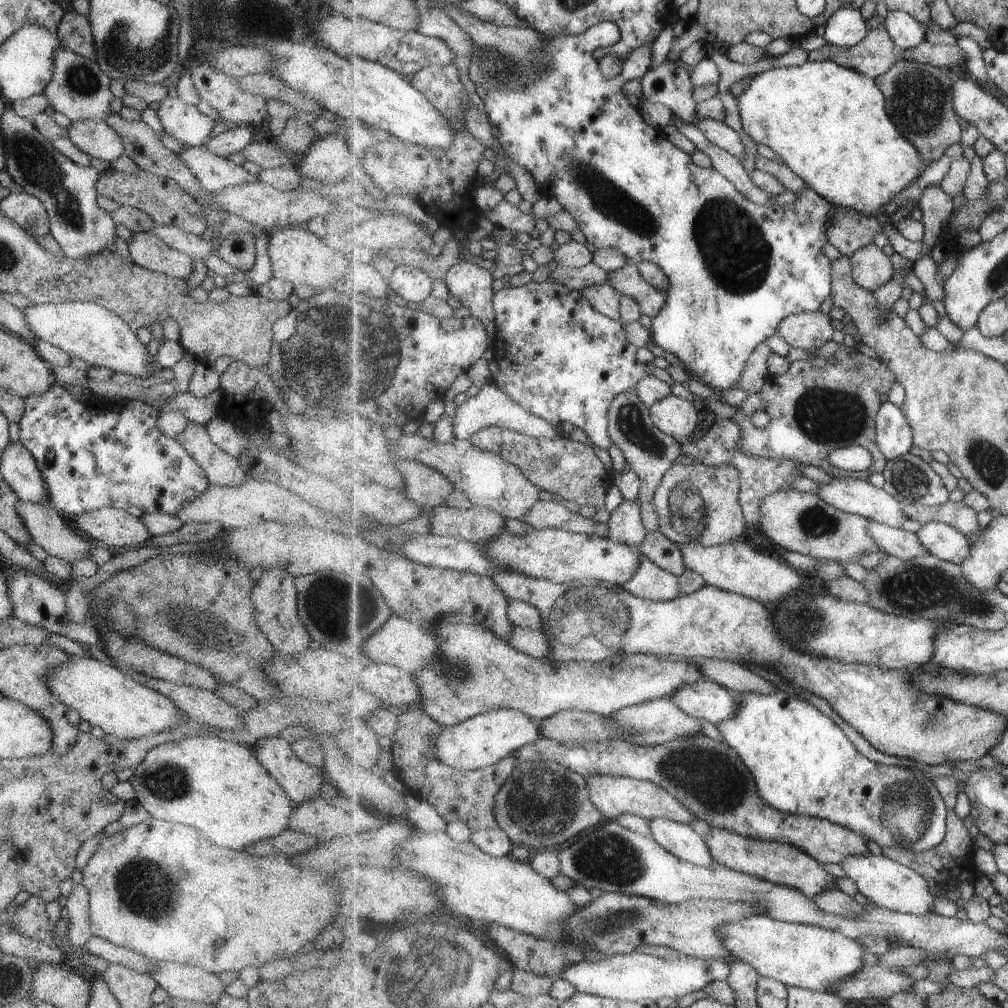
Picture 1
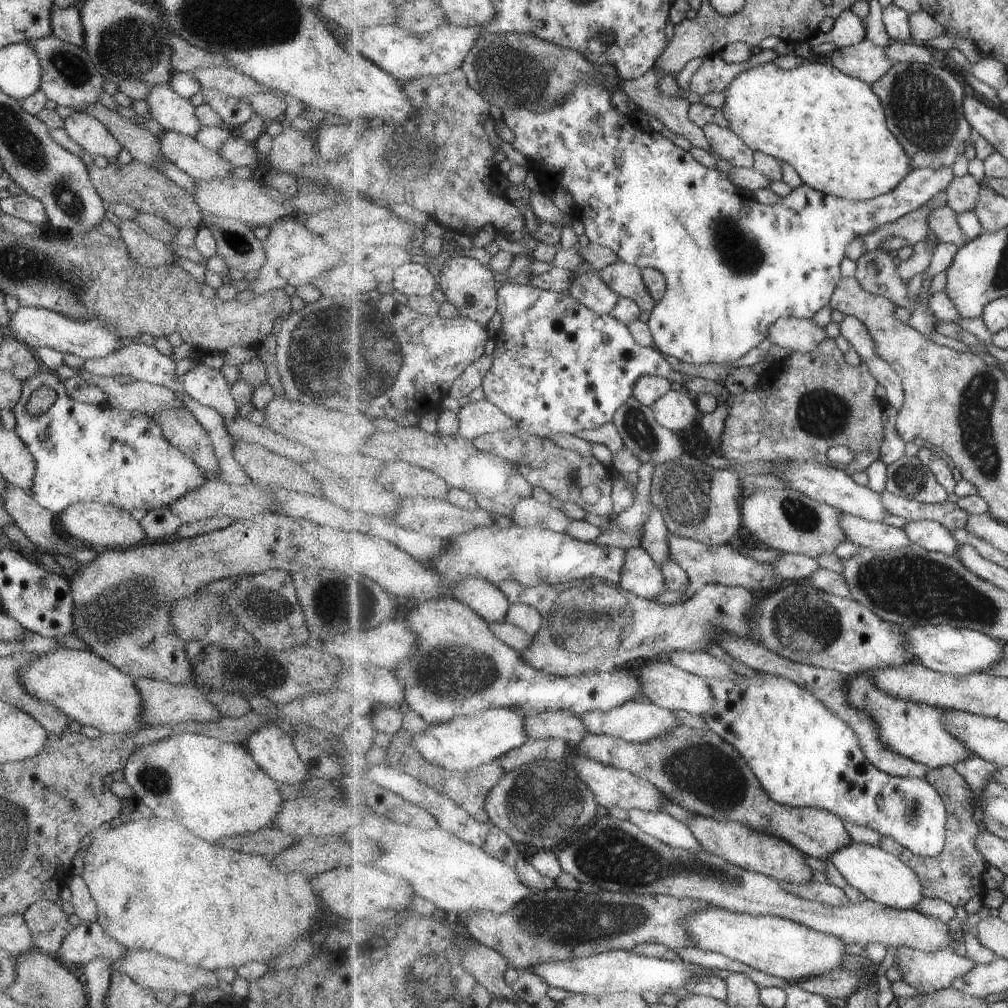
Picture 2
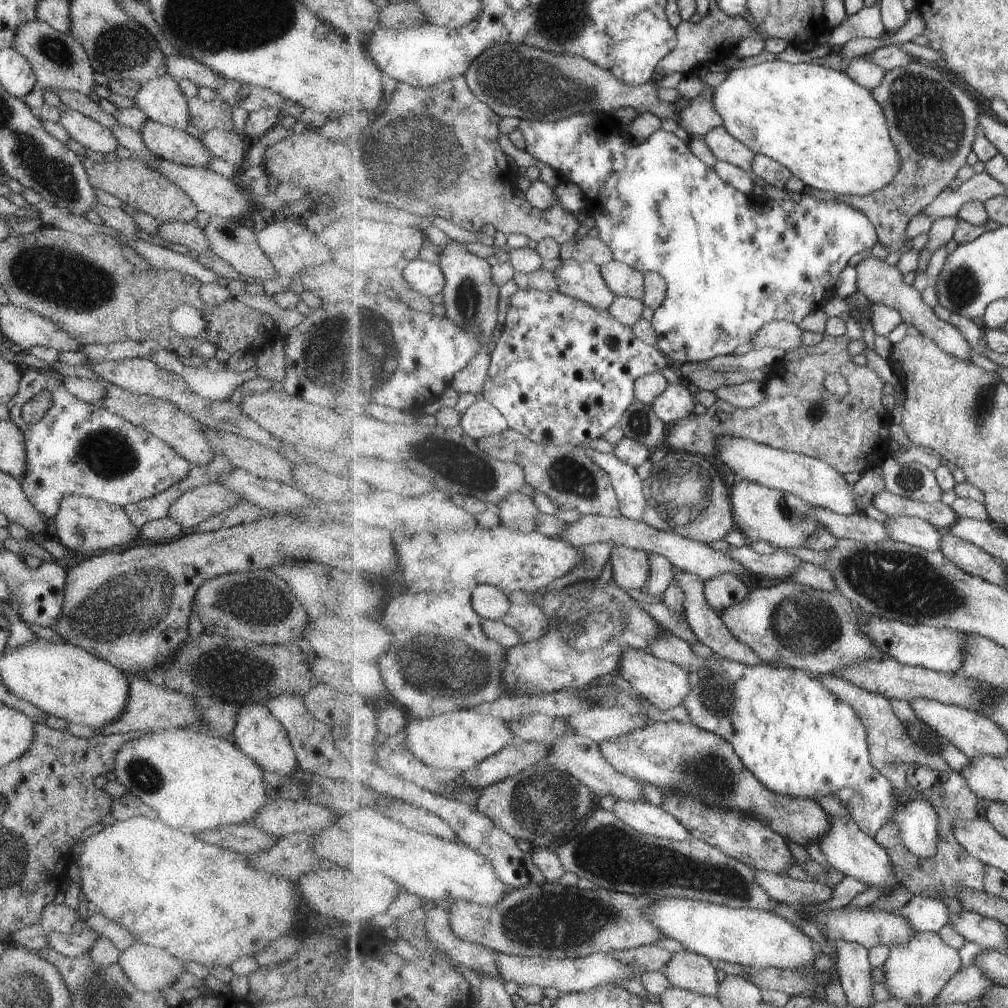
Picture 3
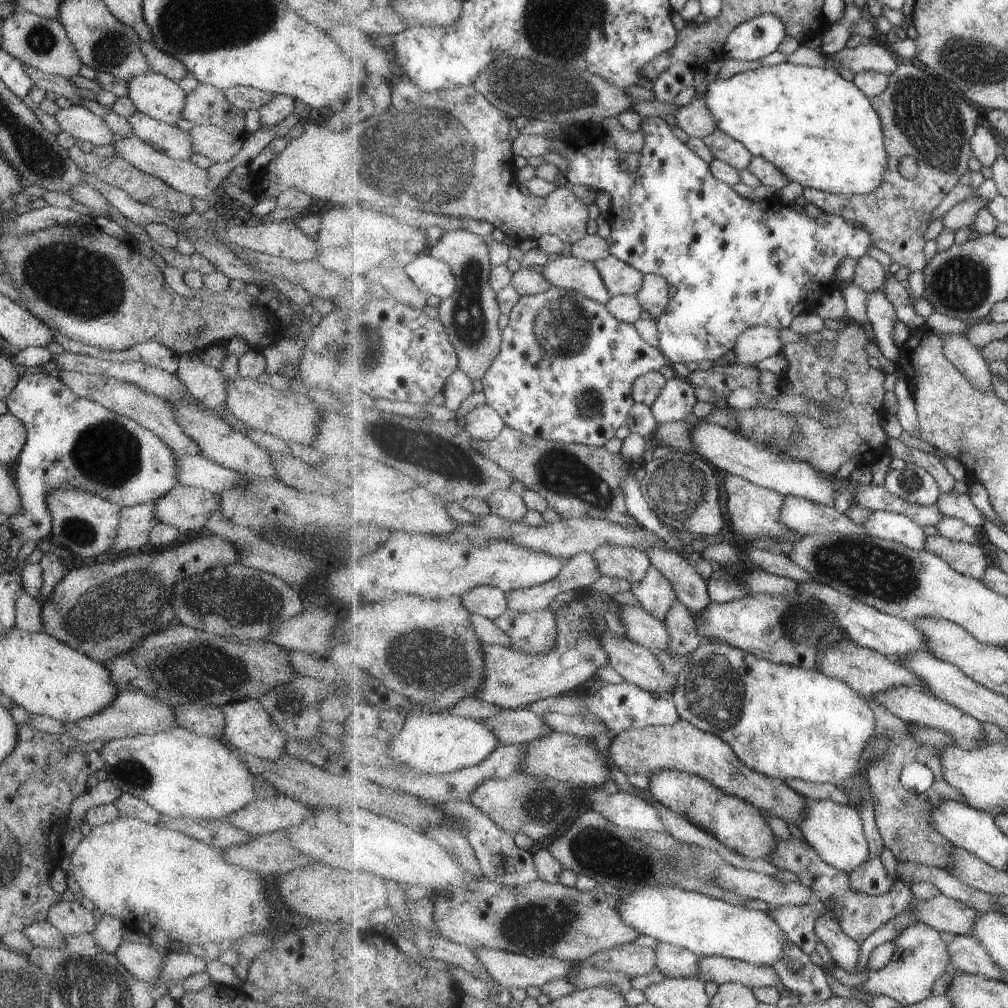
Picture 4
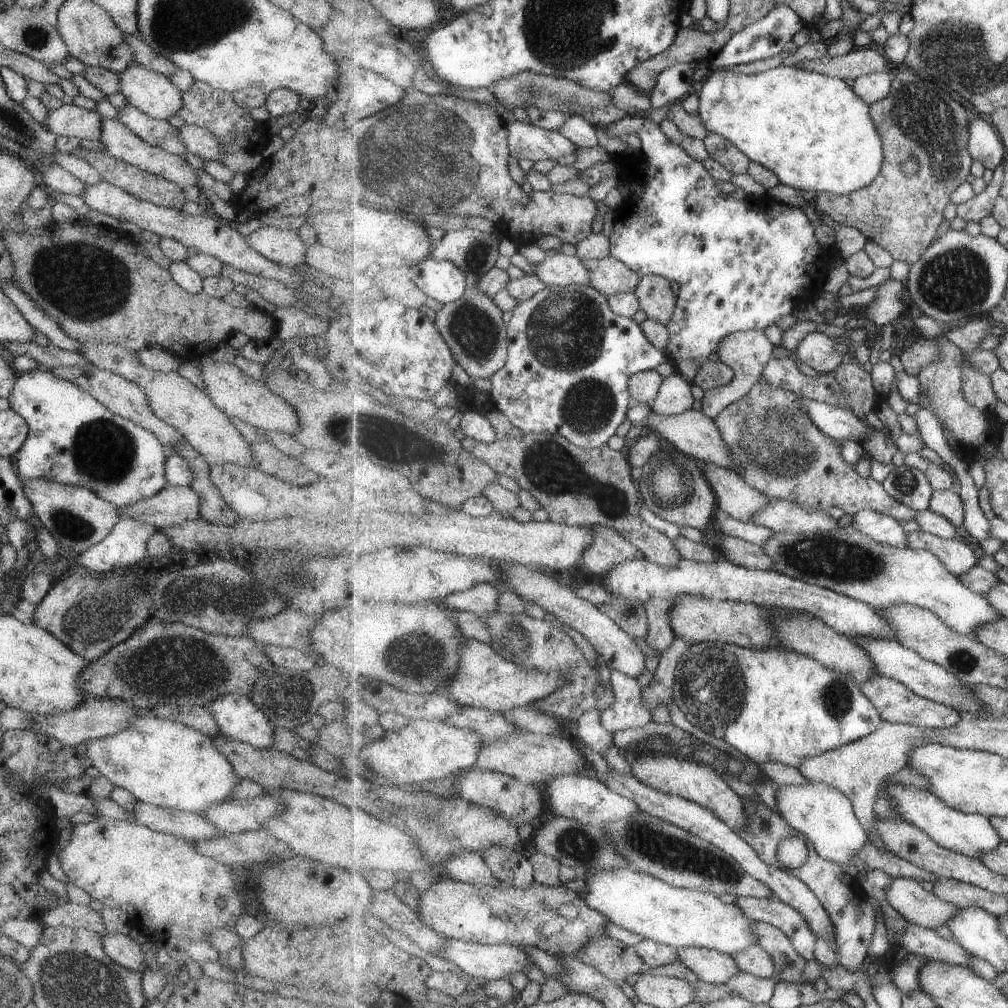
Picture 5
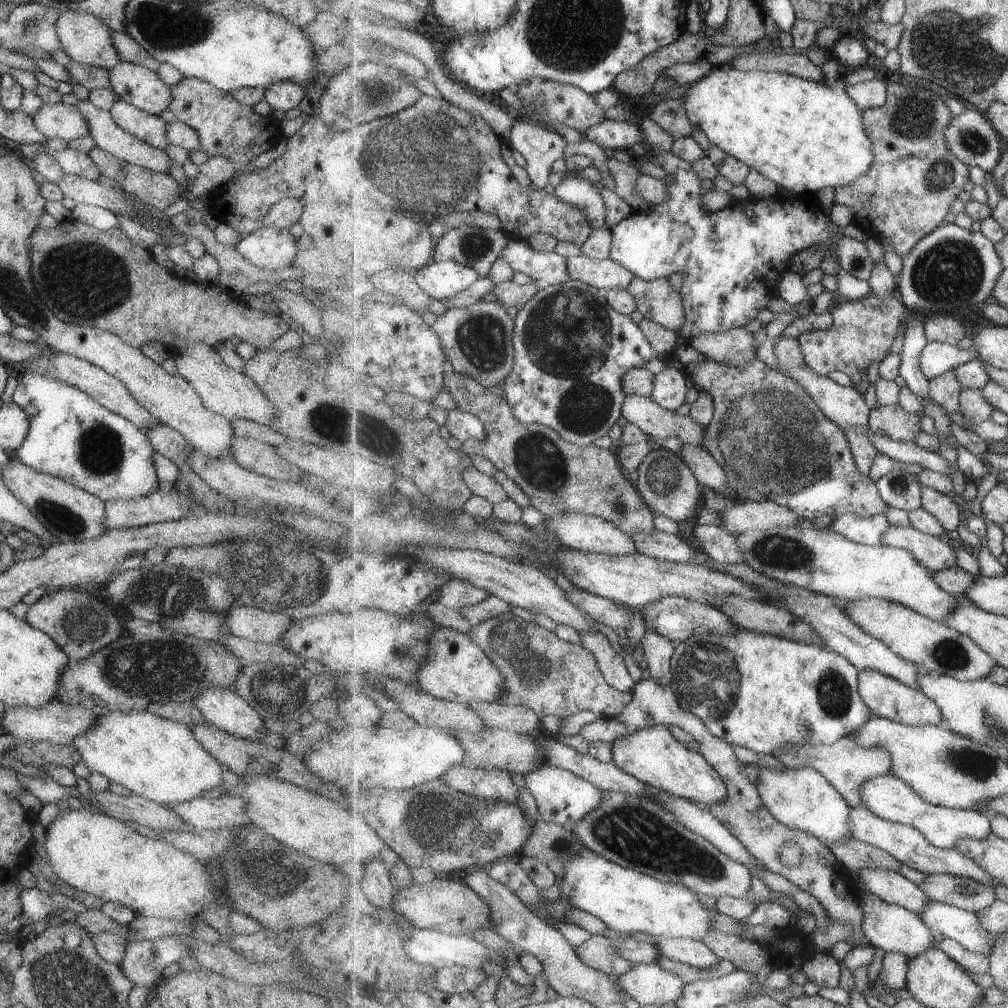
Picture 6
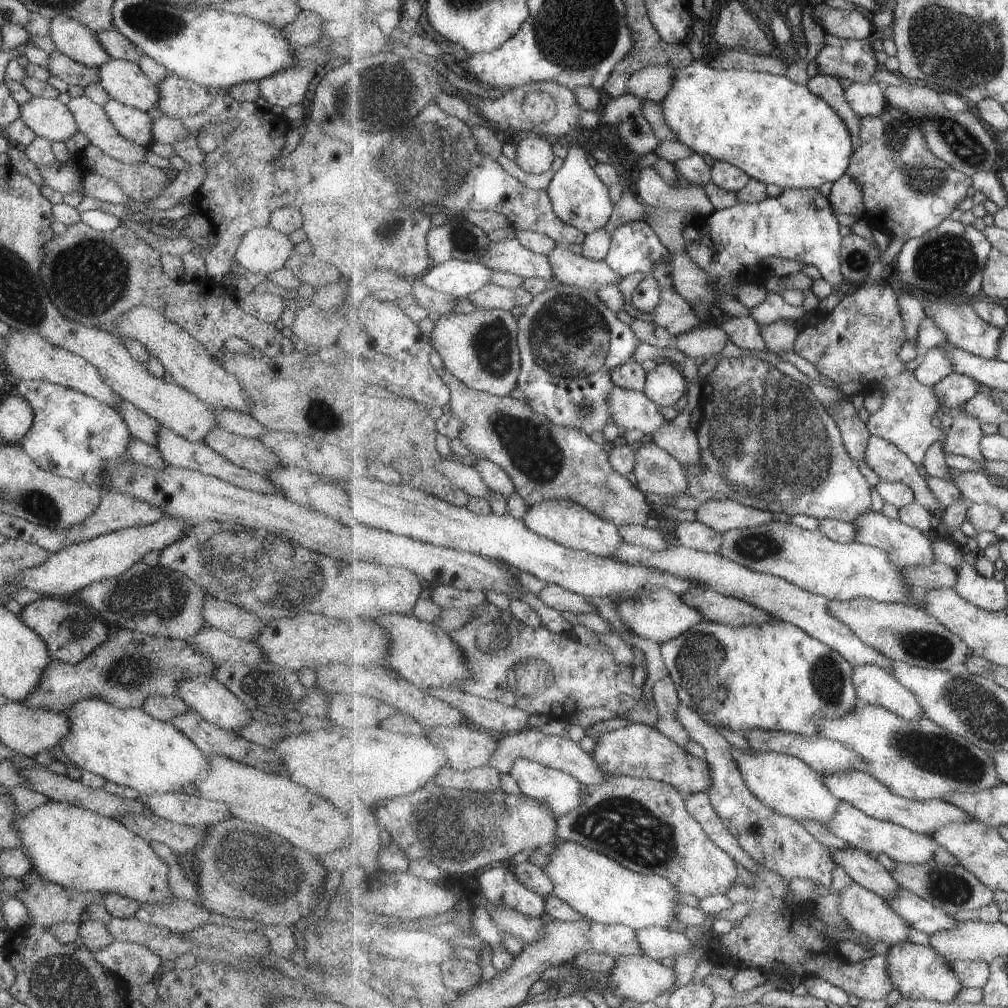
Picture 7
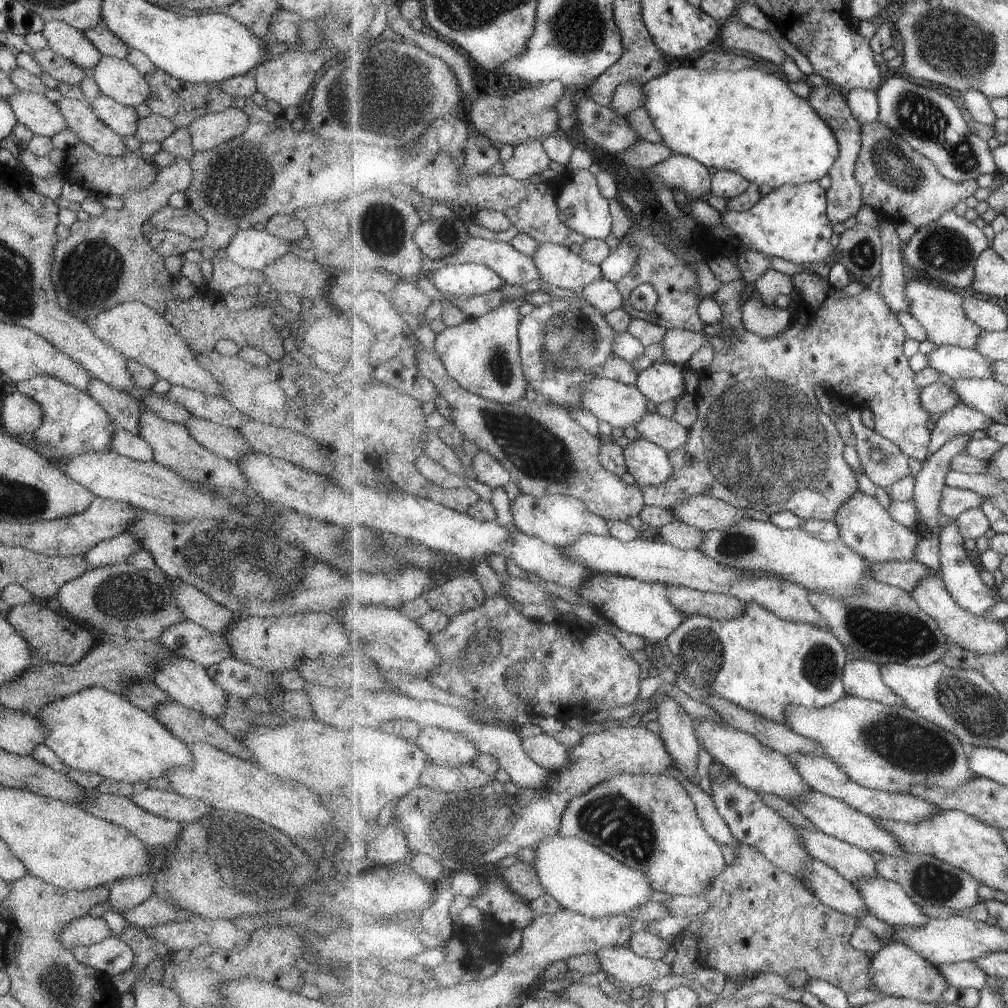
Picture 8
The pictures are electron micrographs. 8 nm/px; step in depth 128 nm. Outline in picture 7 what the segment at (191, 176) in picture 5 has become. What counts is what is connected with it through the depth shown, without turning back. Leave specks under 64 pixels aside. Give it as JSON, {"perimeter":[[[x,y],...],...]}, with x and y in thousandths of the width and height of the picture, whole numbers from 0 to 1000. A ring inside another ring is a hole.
{"perimeter":[[[83,93],[79,96],[69,96],[64,105],[76,124],[76,130],[87,137],[88,143],[123,162],[144,160],[142,153],[146,148],[121,136],[111,121],[108,121],[102,108]]]}

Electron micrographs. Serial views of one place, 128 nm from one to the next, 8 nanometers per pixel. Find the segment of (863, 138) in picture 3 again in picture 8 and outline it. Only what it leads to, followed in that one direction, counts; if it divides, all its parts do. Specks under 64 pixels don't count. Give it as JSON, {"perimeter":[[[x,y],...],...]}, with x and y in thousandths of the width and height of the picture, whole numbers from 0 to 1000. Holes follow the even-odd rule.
{"perimeter":[[[687,64],[674,65],[642,81],[638,91],[645,95],[640,107],[646,111],[650,127],[660,137],[658,142],[668,147],[668,151],[686,155],[711,170],[731,171],[754,185],[762,184],[769,188],[779,183],[812,181],[816,175],[823,175],[834,155],[833,140],[826,125],[803,103],[803,98],[796,99],[785,90],[779,79],[751,67],[703,70]]]}

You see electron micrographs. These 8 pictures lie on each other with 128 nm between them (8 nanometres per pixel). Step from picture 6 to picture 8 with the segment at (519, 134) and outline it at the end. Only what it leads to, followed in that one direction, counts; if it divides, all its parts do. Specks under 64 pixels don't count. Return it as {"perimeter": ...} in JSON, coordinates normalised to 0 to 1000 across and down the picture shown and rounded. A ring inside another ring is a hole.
{"perimeter":[[[526,138],[513,144],[509,157],[499,160],[500,174],[519,180],[545,167],[547,155],[537,142],[538,139]]]}

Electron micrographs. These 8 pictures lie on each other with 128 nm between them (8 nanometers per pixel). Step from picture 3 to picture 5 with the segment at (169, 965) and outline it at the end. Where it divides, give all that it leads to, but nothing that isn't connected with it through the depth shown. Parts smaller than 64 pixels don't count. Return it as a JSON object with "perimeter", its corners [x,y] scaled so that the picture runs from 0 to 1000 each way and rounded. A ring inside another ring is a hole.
{"perimeter":[[[110,927],[100,930],[101,943],[116,956],[134,964],[146,960],[139,937],[130,933],[127,928]]]}

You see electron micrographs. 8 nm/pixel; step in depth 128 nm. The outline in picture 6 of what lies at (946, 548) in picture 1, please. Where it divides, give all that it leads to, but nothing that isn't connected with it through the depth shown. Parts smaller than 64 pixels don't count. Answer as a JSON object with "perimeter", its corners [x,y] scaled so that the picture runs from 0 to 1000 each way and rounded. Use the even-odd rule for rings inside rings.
{"perimeter":[[[838,509],[830,512],[823,520],[823,526],[855,541],[873,541],[883,522],[877,509],[863,513]]]}

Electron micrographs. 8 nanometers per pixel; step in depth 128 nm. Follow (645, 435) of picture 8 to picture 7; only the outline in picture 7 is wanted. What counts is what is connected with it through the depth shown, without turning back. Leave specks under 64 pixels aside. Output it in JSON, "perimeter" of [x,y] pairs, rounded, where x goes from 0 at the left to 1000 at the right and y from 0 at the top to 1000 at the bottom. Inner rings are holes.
{"perimeter":[[[666,418],[659,421],[655,428],[649,429],[645,438],[664,447],[678,461],[694,461],[696,448],[693,432],[686,423],[674,425]]]}

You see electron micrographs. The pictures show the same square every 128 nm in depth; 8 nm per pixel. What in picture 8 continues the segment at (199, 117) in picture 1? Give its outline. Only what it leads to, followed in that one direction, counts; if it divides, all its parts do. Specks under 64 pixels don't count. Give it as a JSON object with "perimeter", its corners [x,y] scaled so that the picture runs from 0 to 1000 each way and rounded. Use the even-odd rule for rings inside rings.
{"perimeter":[[[101,56],[91,69],[90,75],[100,94],[128,106],[145,101],[146,79],[125,59]]]}

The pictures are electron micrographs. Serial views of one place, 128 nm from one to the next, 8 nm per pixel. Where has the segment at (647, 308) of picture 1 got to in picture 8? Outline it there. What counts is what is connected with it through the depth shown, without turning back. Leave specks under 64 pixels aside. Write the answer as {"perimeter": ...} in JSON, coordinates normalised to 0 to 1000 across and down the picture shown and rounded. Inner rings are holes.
{"perimeter":[[[537,241],[530,253],[538,278],[558,288],[576,292],[584,282],[601,276],[595,263],[585,262],[575,252],[551,241]]]}

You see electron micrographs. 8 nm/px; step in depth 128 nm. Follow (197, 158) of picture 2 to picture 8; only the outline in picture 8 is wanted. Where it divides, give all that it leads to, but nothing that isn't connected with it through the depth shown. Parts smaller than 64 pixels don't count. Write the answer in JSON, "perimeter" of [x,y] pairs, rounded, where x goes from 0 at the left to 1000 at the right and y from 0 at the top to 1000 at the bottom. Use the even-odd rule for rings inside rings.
{"perimeter":[[[99,92],[94,99],[88,101],[88,105],[92,113],[117,135],[134,135],[134,127],[140,117],[132,106],[117,103]]]}

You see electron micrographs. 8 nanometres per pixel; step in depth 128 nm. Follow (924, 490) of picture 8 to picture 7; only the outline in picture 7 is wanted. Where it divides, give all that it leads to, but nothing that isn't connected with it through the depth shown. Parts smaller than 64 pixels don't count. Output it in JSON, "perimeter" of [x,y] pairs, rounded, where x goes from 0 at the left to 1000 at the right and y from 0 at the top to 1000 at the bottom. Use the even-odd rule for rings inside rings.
{"perimeter":[[[956,401],[943,407],[945,420],[939,426],[937,448],[939,451],[953,451],[963,453],[978,459],[978,454],[973,448],[972,438],[975,425],[970,415],[956,410]]]}

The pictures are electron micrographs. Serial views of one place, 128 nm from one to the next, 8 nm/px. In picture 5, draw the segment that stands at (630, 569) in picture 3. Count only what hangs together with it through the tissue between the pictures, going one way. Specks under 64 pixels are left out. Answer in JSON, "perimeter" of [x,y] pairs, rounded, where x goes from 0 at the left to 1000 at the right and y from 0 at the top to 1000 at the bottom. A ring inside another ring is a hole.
{"perimeter":[[[598,521],[584,524],[589,529],[589,536],[576,553],[576,563],[580,569],[598,571],[604,564],[613,563],[620,557],[640,553],[639,548],[615,528]]]}

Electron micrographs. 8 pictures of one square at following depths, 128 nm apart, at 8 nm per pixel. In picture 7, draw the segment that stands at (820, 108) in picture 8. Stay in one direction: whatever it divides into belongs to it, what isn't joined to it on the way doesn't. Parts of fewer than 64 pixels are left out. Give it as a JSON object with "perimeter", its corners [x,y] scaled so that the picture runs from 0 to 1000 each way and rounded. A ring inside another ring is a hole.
{"perimeter":[[[811,74],[805,76],[800,83],[811,95],[816,96],[841,123],[842,131],[848,143],[847,151],[853,147],[855,117],[846,109],[839,98],[840,83],[824,74]],[[841,169],[833,178],[826,181],[821,198],[829,212],[844,212],[849,217],[853,217],[859,211],[855,185],[851,184],[850,179],[841,172]]]}

